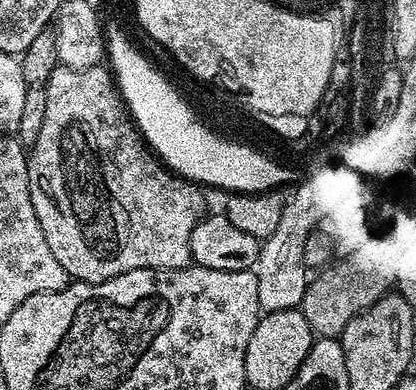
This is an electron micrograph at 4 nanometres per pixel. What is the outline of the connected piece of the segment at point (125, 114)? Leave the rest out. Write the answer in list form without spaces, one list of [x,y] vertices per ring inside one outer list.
[[[60,65],[53,69],[45,86],[47,88],[45,121],[41,121],[41,131],[37,133],[37,141],[29,148],[27,172],[33,209],[37,213],[37,221],[41,221],[41,233],[45,233],[45,241],[49,241],[49,250],[53,253],[53,257],[57,257],[61,269],[65,269],[68,277],[80,283],[100,283],[109,281],[113,277],[121,277],[121,273],[129,273],[133,269],[177,271],[180,267],[192,266],[191,234],[205,215],[205,210],[203,211],[204,188],[192,180],[176,175],[151,150],[147,140],[143,138],[143,132],[135,126],[135,121],[130,111],[127,110],[127,104],[123,102],[112,72],[103,65],[89,69],[69,69]]]

